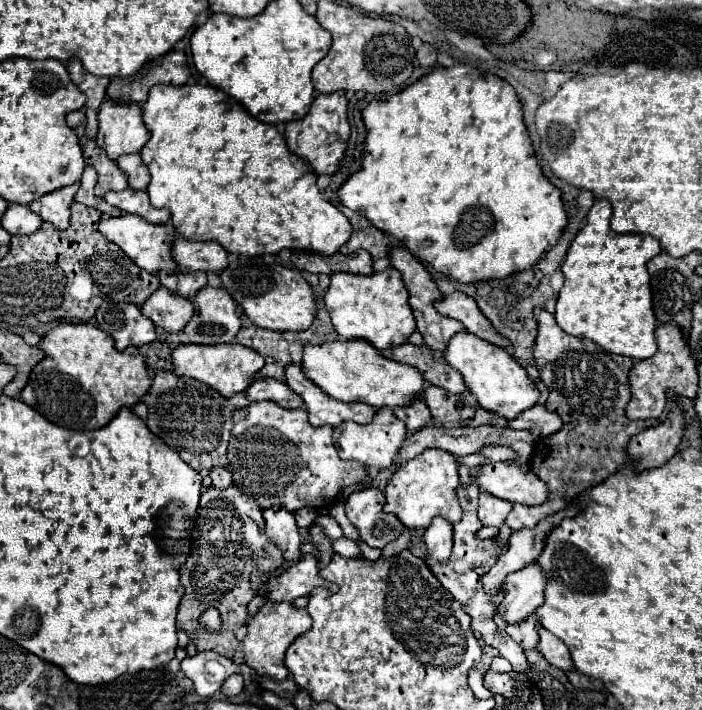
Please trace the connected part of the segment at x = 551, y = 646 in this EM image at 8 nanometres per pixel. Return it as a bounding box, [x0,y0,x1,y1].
[537,627,573,673]

